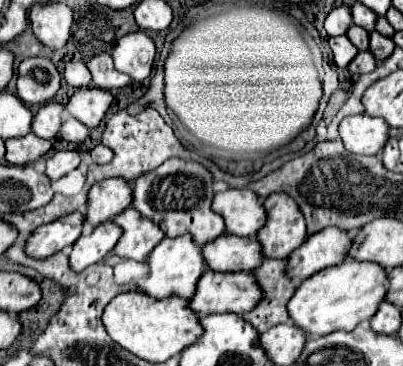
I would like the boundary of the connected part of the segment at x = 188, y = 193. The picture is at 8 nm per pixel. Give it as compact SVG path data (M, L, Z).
M168 159L148 175L140 175L134 181L134 201L132 205L150 221L154 221L166 237L178 237L186 231L194 235L198 247L210 243L226 231L224 219L212 211L214 199L214 179L208 169L204 169L196 161L184 159Z

